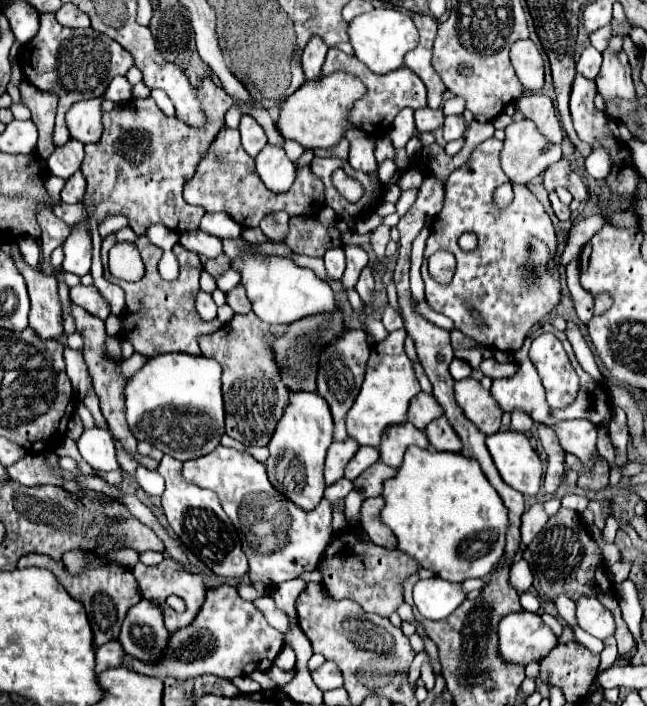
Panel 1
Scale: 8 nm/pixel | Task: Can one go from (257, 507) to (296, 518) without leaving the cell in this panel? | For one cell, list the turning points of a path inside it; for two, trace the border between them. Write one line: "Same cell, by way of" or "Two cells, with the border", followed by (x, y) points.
Same cell, by way of (291, 506)

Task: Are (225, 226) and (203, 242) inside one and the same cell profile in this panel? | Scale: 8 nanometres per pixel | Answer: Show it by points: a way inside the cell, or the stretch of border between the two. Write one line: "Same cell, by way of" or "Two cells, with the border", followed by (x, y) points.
Two cells, with the border (200, 228), (203, 231), (210, 233), (211, 235), (216, 235), (217, 237), (222, 238)

